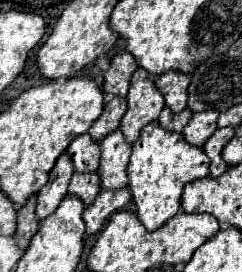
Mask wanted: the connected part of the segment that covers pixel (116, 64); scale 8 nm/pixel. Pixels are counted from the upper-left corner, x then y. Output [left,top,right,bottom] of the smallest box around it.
[104,51,138,97]

